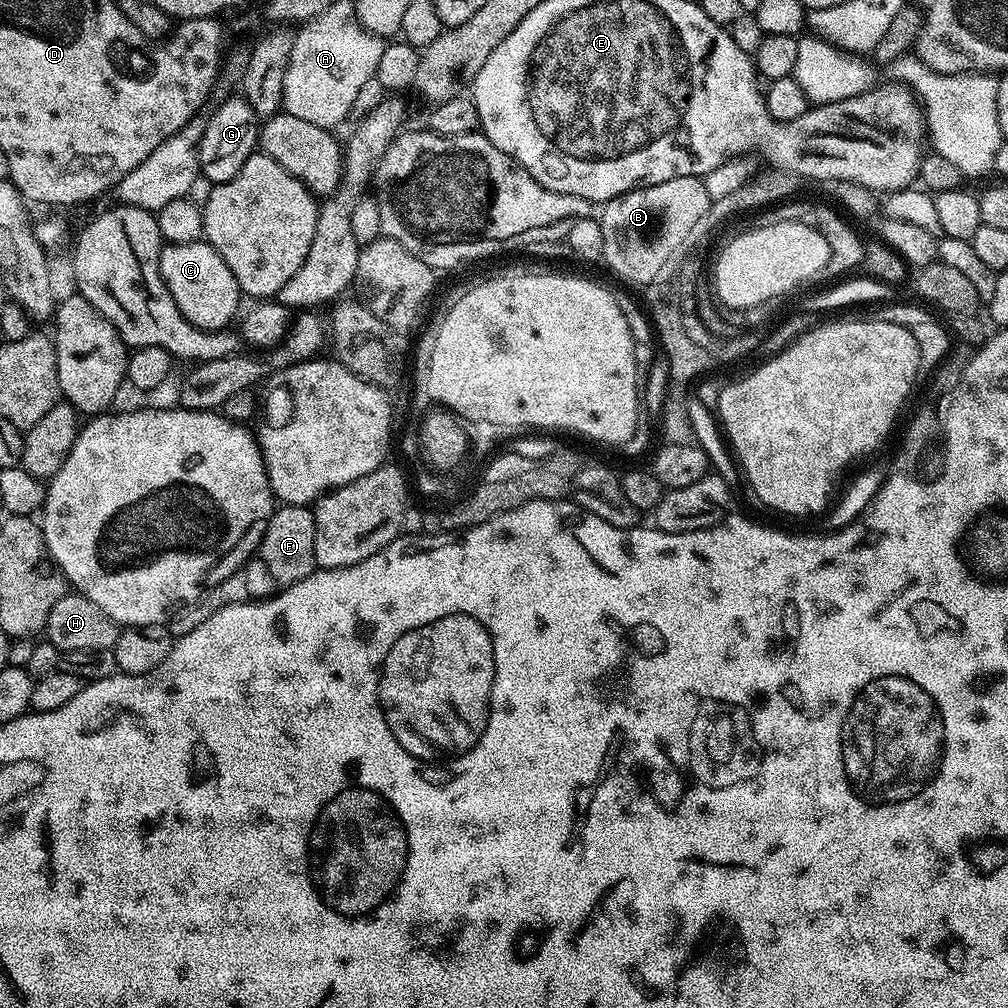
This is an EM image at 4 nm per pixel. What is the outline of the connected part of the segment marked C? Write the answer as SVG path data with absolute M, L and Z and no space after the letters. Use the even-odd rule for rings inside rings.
M203 239L185 244L165 243L160 250L160 273L170 290L172 301L196 328L217 332L220 328L228 328L232 319L237 319L242 301L238 282L234 274L230 274L230 266L226 266L223 258Z

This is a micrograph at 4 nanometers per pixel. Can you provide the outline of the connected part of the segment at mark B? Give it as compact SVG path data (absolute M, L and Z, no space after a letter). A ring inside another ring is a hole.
M699 176L670 178L670 182L635 188L607 201L604 213L598 216L604 243L603 263L609 264L628 284L651 284L653 273L661 272L673 259L671 256L685 247L687 235L706 214L709 203L706 186Z

